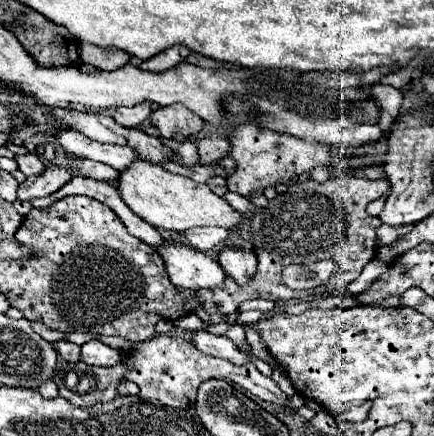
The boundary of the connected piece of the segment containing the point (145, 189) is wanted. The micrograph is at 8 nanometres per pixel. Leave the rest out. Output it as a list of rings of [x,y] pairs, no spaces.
[[[134,161],[126,171],[118,177],[118,191],[122,201],[144,221],[148,221],[156,229],[178,231],[184,233],[186,229],[200,227],[200,225],[216,225],[226,227],[230,231],[238,231],[242,223],[242,215],[234,211],[222,197],[214,195],[208,185],[194,183],[188,177],[168,173],[160,165],[150,161]]]

